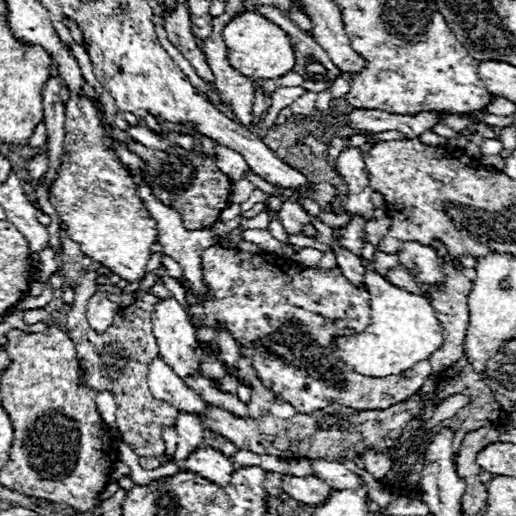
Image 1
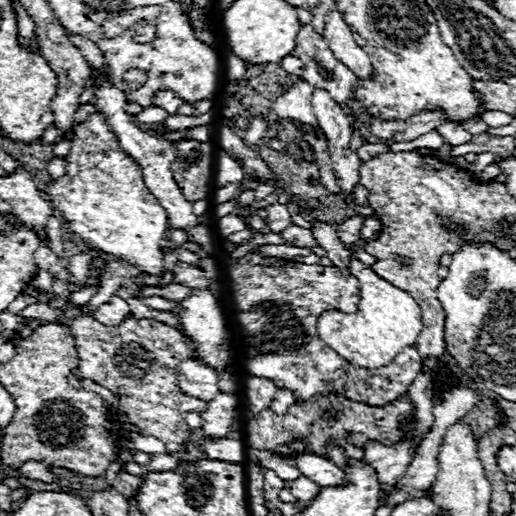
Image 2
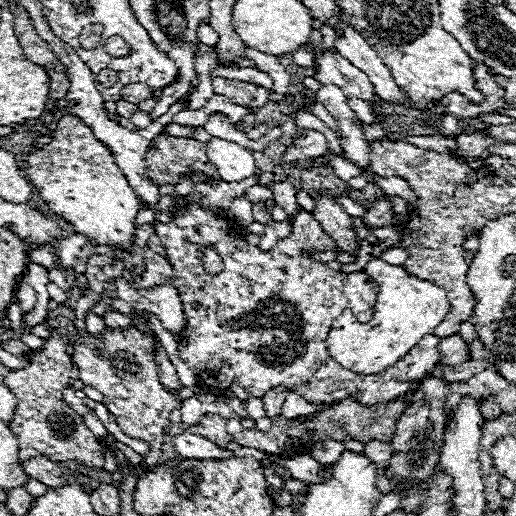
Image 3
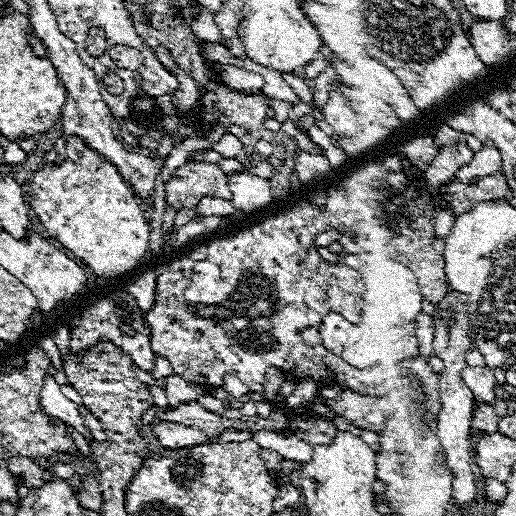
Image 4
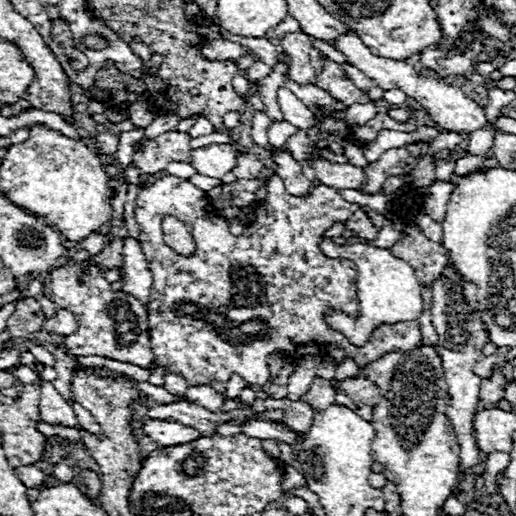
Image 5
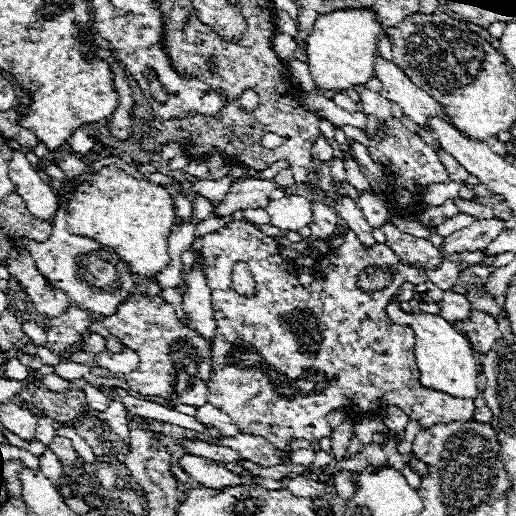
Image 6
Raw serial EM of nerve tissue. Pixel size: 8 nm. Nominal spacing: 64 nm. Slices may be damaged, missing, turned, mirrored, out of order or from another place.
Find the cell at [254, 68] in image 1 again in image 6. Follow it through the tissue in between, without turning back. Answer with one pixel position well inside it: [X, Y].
[341, 50]

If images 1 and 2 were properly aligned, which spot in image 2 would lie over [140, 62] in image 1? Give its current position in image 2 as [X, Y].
[174, 60]

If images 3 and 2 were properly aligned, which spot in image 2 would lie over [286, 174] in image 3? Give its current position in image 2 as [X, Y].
[276, 186]

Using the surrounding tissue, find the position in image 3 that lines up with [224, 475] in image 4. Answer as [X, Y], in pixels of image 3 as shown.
[225, 487]

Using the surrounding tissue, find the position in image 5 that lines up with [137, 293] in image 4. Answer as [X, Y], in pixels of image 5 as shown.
[137, 298]

